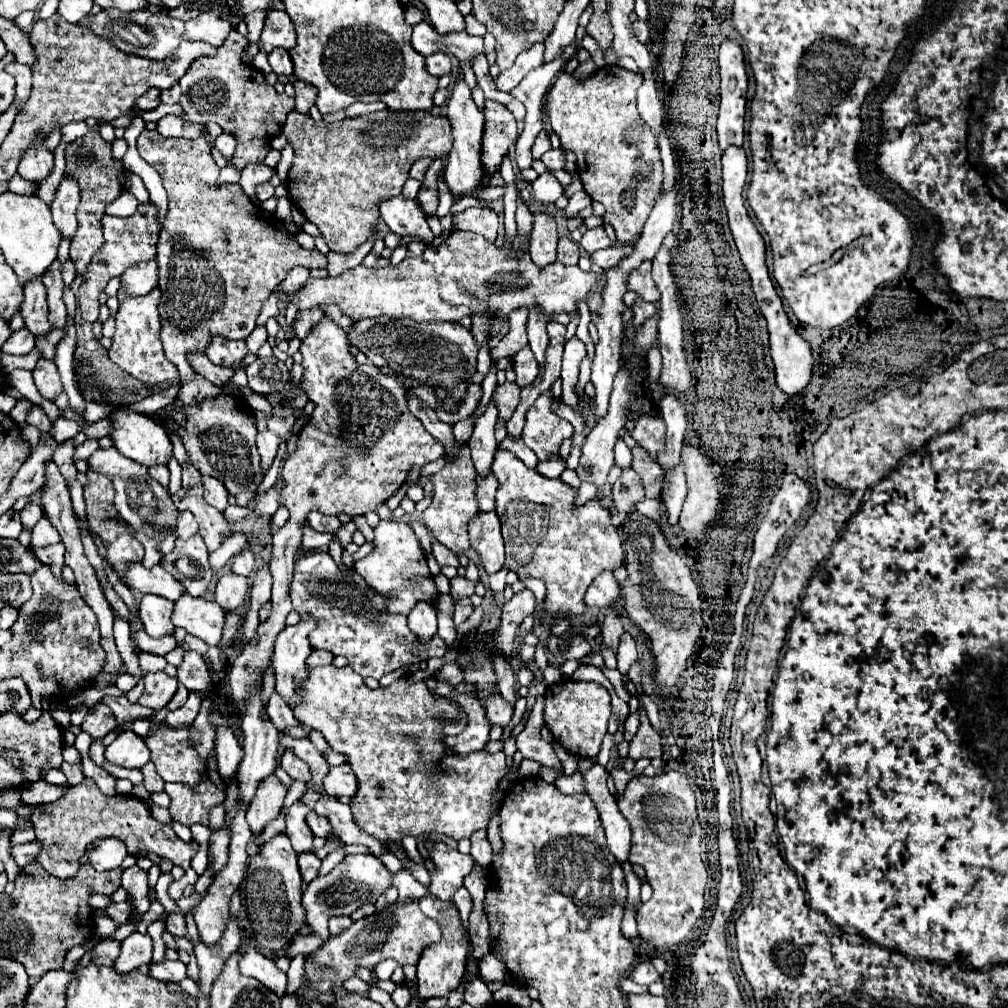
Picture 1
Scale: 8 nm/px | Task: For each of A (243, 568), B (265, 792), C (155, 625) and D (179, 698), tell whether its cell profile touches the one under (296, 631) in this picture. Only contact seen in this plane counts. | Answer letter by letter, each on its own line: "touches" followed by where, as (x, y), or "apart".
A: apart
B: apart
C: apart
D: apart

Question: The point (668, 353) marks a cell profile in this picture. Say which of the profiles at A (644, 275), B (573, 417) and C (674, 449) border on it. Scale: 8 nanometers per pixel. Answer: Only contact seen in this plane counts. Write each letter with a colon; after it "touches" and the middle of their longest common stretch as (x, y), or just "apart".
A: touches (654, 281)
B: apart
C: touches (676, 393)

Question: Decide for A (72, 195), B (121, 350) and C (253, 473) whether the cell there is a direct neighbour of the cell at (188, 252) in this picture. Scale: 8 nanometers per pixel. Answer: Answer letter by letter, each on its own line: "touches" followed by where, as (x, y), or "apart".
A: apart
B: touches (160, 335)
C: touches (201, 402)

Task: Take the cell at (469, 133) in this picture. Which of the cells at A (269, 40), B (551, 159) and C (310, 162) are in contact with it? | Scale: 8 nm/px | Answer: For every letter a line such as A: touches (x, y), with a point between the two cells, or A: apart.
A: apart
B: apart
C: touches (452, 134)

